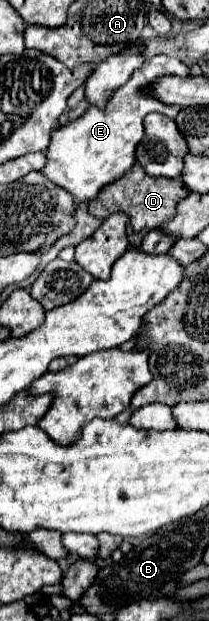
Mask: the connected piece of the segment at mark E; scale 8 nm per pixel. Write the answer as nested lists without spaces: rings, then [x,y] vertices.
[[[155,55],[149,61],[145,61],[143,67],[133,71],[129,83],[125,83],[113,93],[105,109],[89,107],[85,115],[53,131],[51,143],[47,147],[47,165],[43,167],[41,173],[47,179],[51,179],[55,185],[67,189],[77,203],[95,199],[103,185],[119,179],[135,163],[135,149],[145,133],[143,129],[145,115],[151,111],[157,111],[167,117],[175,117],[181,111],[181,107],[161,103],[149,93],[149,87],[159,77],[165,77],[165,75],[189,77],[191,67],[167,55]]]

